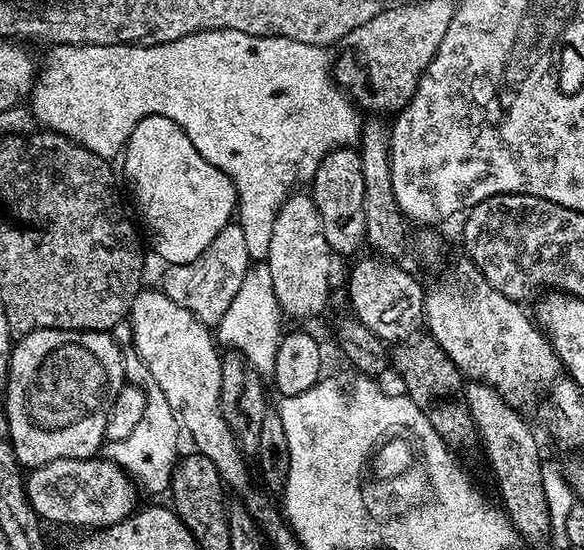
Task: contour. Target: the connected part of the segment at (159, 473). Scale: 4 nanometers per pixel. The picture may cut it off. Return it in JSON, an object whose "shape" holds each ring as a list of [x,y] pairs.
{"shape":[[[125,320],[119,322],[111,334],[120,347],[123,347],[123,373],[126,381],[142,386],[146,400],[144,413],[140,417],[140,422],[133,428],[132,435],[127,436],[125,441],[107,442],[102,447],[102,455],[122,467],[142,489],[144,487],[153,494],[166,493],[171,487],[173,468],[181,452],[178,442],[183,438],[182,426],[171,409],[165,392],[161,390],[134,347],[131,347],[133,340],[130,323]]]}

